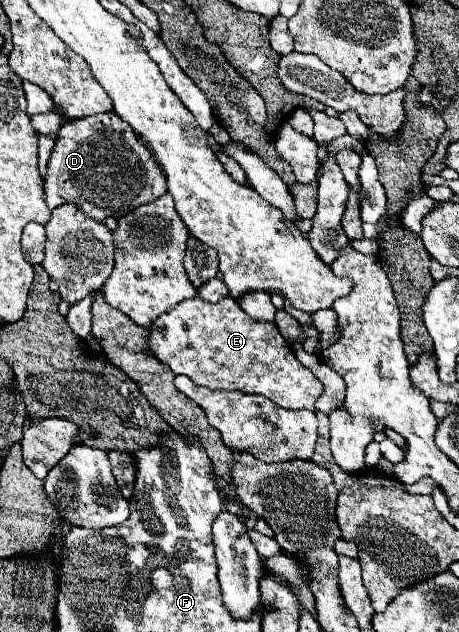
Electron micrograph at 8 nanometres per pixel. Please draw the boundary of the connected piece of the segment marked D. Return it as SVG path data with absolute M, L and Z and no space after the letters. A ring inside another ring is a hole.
M115 112L69 120L61 126L45 176L49 208L75 204L89 218L103 222L107 216L121 218L165 192L167 184L163 170L153 160L149 148L133 134L133 128L117 118Z

